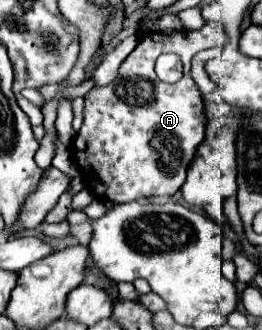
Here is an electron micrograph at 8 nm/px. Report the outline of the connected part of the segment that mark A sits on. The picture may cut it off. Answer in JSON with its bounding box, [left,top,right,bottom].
[73,24,217,202]

